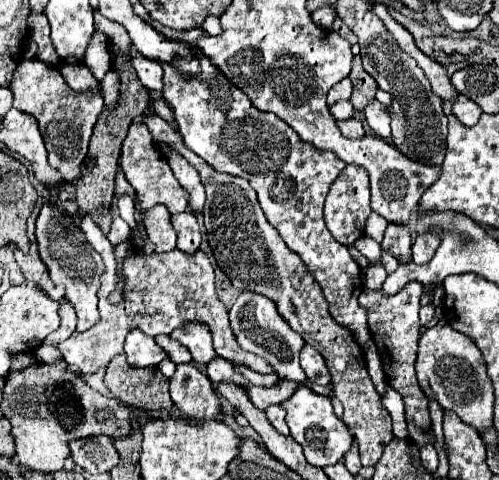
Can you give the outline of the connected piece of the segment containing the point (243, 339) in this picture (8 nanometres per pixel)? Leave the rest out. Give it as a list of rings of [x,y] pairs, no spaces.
[[[243,291],[237,297],[237,301],[233,303],[233,307],[229,311],[229,319],[231,319],[231,329],[233,329],[241,349],[255,353],[255,355],[263,357],[265,361],[269,361],[269,365],[279,373],[281,379],[293,379],[293,381],[307,379],[299,365],[299,351],[303,345],[303,337],[297,335],[285,323],[285,319],[279,315],[279,311],[271,299],[267,299],[259,293],[253,293],[253,291]]]

